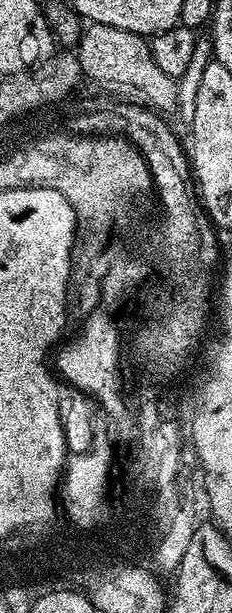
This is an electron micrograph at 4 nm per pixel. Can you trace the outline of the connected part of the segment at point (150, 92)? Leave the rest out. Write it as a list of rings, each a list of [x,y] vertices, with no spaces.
[[[94,22],[82,29],[75,53],[81,65],[81,73],[88,81],[90,78],[105,86],[122,86],[125,90],[134,90],[141,97],[137,98],[155,111],[176,111],[177,79],[167,76],[167,72],[155,64],[149,42],[142,35]]]

